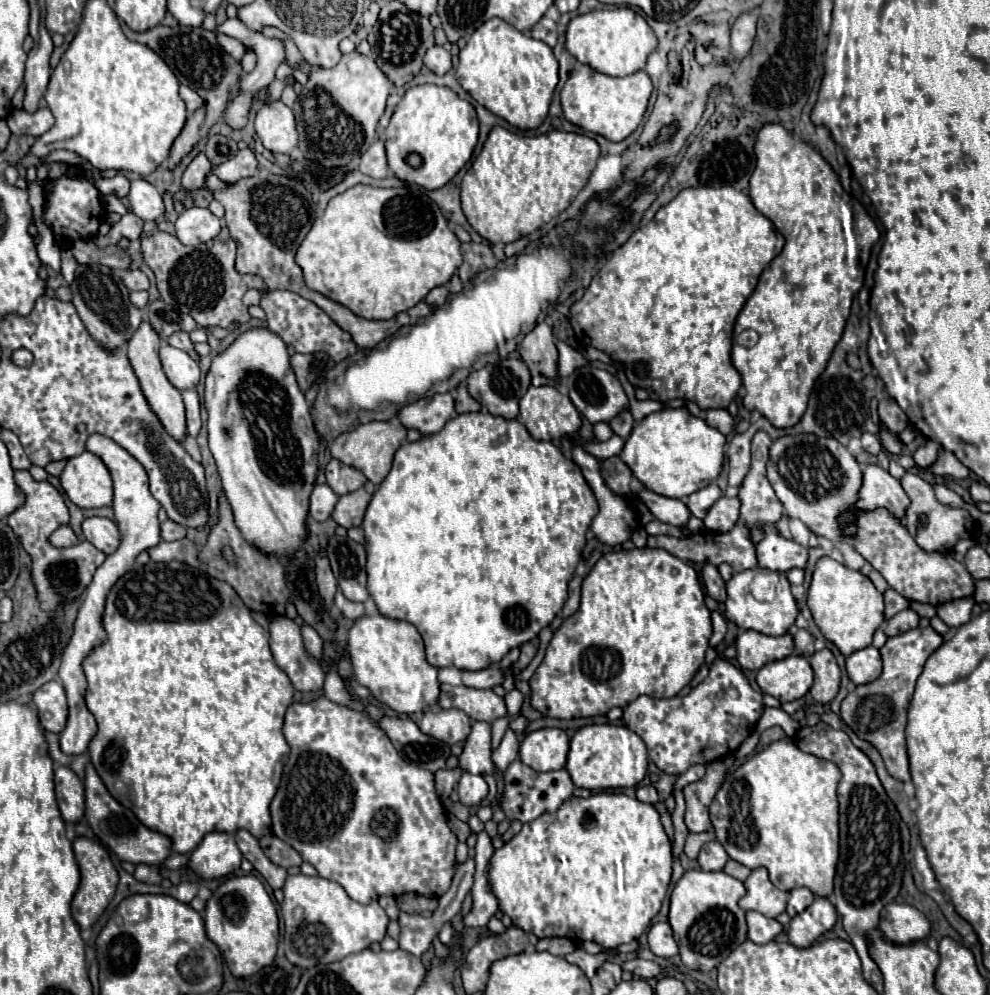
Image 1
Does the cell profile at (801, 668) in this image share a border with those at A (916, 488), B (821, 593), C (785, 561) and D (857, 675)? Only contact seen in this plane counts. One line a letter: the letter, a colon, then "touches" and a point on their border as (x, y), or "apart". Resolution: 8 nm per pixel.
A: apart
B: apart
C: apart
D: apart

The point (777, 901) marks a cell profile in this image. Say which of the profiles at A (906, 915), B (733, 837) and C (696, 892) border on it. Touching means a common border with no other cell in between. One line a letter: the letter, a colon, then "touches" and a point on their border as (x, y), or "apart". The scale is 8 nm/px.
A: apart
B: touches (769, 878)
C: touches (741, 897)

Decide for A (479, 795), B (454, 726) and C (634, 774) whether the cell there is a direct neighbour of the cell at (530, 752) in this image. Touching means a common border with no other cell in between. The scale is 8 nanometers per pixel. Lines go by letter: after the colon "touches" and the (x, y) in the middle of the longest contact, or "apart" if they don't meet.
A: apart
B: apart
C: touches (567, 753)

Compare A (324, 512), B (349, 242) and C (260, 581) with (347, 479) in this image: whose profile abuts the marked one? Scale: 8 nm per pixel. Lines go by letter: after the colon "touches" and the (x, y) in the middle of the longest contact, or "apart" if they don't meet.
A: touches (331, 489)
B: apart
C: apart

